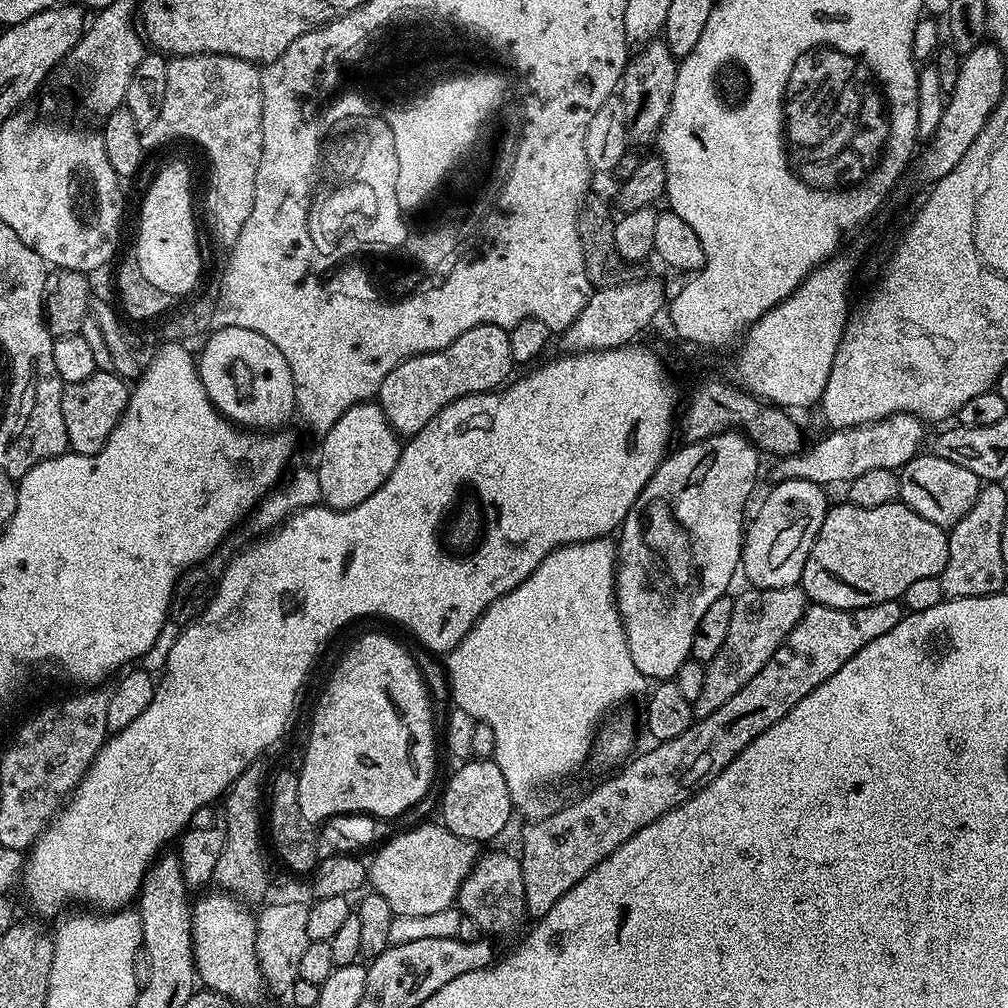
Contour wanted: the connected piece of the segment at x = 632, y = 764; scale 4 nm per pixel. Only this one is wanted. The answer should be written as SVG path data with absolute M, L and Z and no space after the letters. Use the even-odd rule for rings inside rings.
M887 600L850 610L831 608L825 604L805 607L800 624L794 626L794 630L790 630L783 646L772 655L770 662L766 662L766 666L762 666L762 670L758 670L758 674L754 674L754 678L750 678L750 682L746 682L746 686L742 686L742 690L738 690L738 694L734 694L734 698L730 698L730 702L718 706L714 714L699 717L676 738L657 743L641 756L633 755L623 767L616 770L621 772L613 771L613 776L602 781L597 788L590 789L588 796L578 797L573 804L568 804L565 808L564 805L557 807L545 820L525 823L524 841L520 844L524 856L519 857L519 862L522 866L522 886L527 915L532 918L544 916L546 910L550 910L550 906L554 906L554 902L558 902L558 898L566 894L566 890L578 886L578 882L582 882L582 878L586 878L586 874L590 874L590 870L594 870L598 862L614 854L614 850L618 850L618 846L622 846L626 838L638 834L642 826L650 826L650 822L662 818L662 814L674 810L714 778L718 778L718 774L722 774L722 770L726 770L726 766L730 766L730 762L734 762L734 758L738 758L738 754L742 754L742 750L746 750L746 746L750 746L750 742L754 742L758 734L770 730L774 722L786 718L786 714L790 714L793 706L802 702L802 698L806 698L810 690L822 686L822 682L826 682L830 674L838 674L838 670L842 670L842 666L850 662L850 658L854 658L854 654L858 654L862 646L894 630L894 626L898 626L898 622L905 615L906 609L900 600Z

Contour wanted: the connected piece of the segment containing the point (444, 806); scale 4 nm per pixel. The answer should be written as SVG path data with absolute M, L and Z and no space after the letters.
M469 759L459 767L444 788L444 801L440 804L440 812L444 815L442 823L463 840L492 840L514 817L506 778L502 778L502 770L498 770L495 759Z

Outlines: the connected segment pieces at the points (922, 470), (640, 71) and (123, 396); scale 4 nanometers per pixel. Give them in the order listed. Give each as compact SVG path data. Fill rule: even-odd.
M921 454L903 468L899 469L900 500L910 510L922 514L930 522L934 522L939 528L951 529L974 506L974 498L978 498L982 487L982 481L978 474L970 474L966 466L957 466L954 462L946 462L946 458L935 454Z
M663 39L649 40L624 66L624 79L618 85L622 106L626 106L626 134L629 145L648 144L657 139L660 127L670 110L670 98L674 98L677 57L673 56Z
M98 370L90 378L82 378L82 382L67 385L62 394L62 422L66 422L71 451L80 456L96 456L126 410L129 395L129 385L115 371Z

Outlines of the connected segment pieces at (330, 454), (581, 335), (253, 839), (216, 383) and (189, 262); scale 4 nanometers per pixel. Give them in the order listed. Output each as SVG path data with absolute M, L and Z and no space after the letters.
M365 402L350 406L319 444L320 466L315 471L321 483L322 501L329 508L343 510L366 502L366 498L390 478L394 466L398 466L402 440L388 424L380 405Z
M632 280L609 288L596 288L586 302L582 314L564 333L563 351L568 354L594 352L602 348L623 348L637 339L636 336L656 315L661 315L666 304L664 284L660 280Z
M257 762L242 770L242 774L238 774L238 778L222 797L222 811L226 822L226 846L222 846L222 854L218 858L214 877L215 883L225 893L235 896L237 900L248 906L256 903L259 905L268 892L268 868L264 865L264 848L260 845L262 801L266 796L266 776L264 780L262 765L263 763Z
M242 326L217 328L204 342L200 356L198 352L198 367L212 405L245 430L283 429L296 412L296 383L278 346L254 330L242 330Z
M168 164L152 180L140 204L140 229L134 253L142 274L174 298L184 296L200 280L200 240L192 217L192 176L184 164Z

